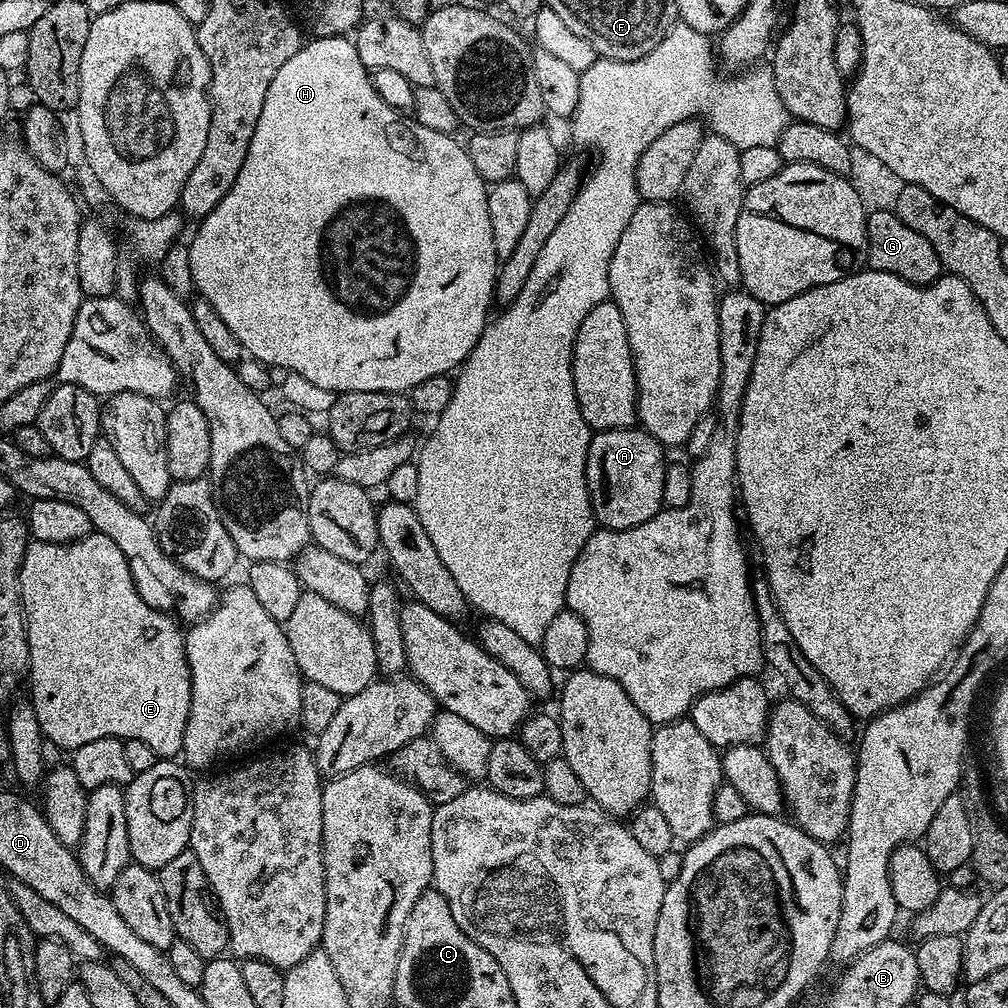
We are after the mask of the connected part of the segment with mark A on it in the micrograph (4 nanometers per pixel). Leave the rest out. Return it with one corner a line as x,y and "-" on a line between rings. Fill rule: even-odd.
639,426
606,430
593,435
586,454
586,482
592,499
592,513
596,515
599,527
626,530
634,526
642,526
642,522
650,522
654,514
661,512
664,508
662,482
666,482
664,452
666,452
665,445
659,444
649,432

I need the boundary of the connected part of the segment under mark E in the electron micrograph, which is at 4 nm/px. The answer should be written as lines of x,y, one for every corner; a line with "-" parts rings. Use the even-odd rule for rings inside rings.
93,531
92,535
84,536
72,544
51,544
36,540
29,543
24,551
24,561
20,566
20,597
24,603
24,621
28,627
28,670
27,675
32,676
32,696
30,703
36,711
38,726
41,727
43,739
49,745
57,744
60,748
71,750
78,746
86,746
86,742
94,742
94,738
117,736
122,741
137,740
145,744
160,758
176,758
184,751
184,735
186,734
186,718
190,714
192,701
192,679
190,666
186,658
184,645
185,633
181,625
169,613
159,612
150,607
138,594
134,586
134,578
130,574
130,566
126,562
126,554
110,542
100,532

